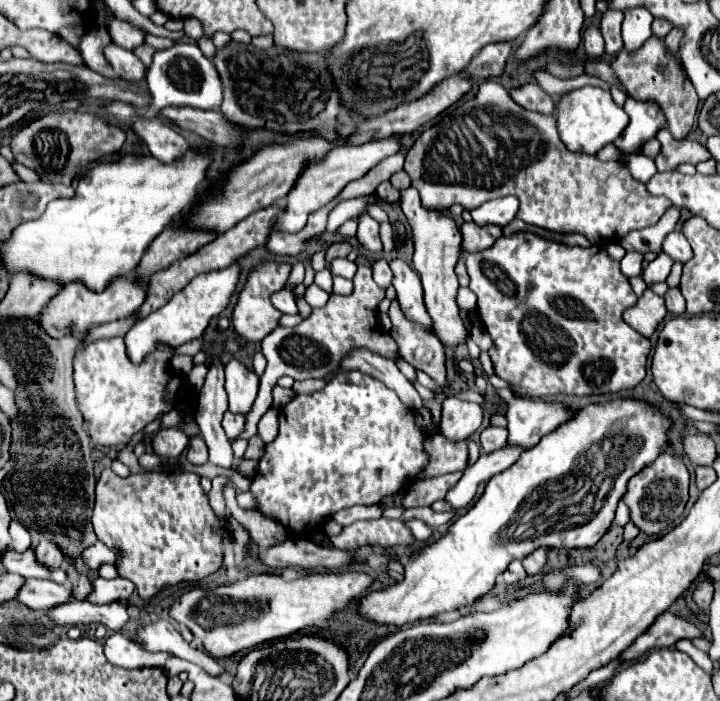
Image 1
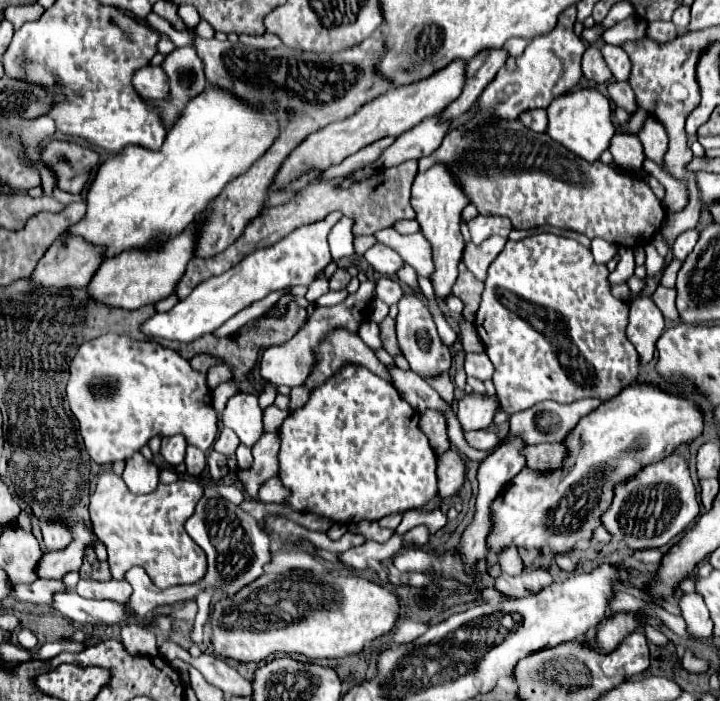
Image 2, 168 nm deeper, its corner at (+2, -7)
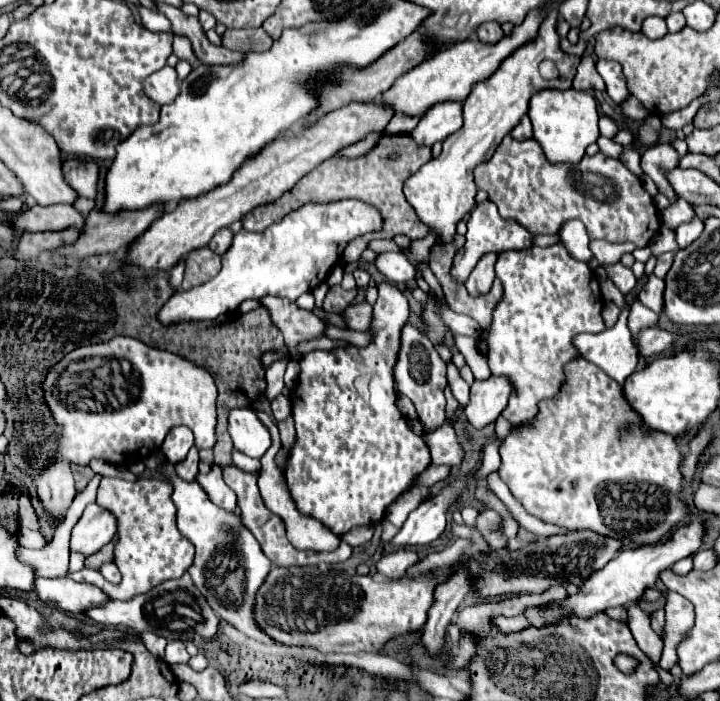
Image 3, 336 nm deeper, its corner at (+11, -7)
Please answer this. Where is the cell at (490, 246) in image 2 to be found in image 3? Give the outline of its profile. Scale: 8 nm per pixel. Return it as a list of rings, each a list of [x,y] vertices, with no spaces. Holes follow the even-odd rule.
[[[487,253],[477,261],[475,269],[471,271],[471,275],[465,283],[469,293],[477,295],[477,293],[487,293],[491,289],[493,279],[495,279],[495,273],[493,273],[495,261],[497,261],[497,253]]]

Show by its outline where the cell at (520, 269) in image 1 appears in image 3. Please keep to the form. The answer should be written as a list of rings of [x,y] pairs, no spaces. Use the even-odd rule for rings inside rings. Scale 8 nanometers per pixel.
[[[555,243],[551,247],[537,247],[531,245],[527,249],[509,249],[497,255],[495,263],[495,277],[503,285],[503,297],[497,301],[491,323],[487,327],[487,345],[489,345],[489,369],[495,377],[509,377],[513,385],[513,393],[509,395],[509,403],[503,409],[503,417],[513,423],[525,423],[533,419],[539,403],[545,399],[553,399],[561,393],[561,387],[567,379],[565,365],[577,359],[581,353],[573,345],[573,337],[579,333],[601,333],[605,331],[605,321],[601,317],[603,311],[603,297],[599,289],[599,281],[593,275],[591,267],[583,261],[577,261],[563,243]]]

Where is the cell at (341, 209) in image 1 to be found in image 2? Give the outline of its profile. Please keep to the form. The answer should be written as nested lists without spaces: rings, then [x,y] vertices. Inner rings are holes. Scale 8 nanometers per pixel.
[[[342,217],[334,225],[334,229],[330,231],[328,241],[330,241],[330,251],[332,251],[334,259],[356,255],[354,237],[352,237],[352,219],[350,217]]]

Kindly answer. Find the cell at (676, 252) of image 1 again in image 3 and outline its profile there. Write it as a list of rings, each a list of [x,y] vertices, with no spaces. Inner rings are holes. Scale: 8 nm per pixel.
[[[693,219],[689,223],[683,223],[675,229],[675,237],[677,237],[677,245],[679,249],[685,249],[689,247],[703,231],[703,221],[701,219]]]

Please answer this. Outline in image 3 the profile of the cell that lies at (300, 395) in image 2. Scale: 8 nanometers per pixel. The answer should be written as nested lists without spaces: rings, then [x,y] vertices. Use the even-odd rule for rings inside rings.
[[[291,415],[285,421],[277,421],[277,427],[279,427],[279,433],[281,433],[281,443],[289,451],[291,445],[293,445],[293,441],[295,441],[295,427],[293,427]]]

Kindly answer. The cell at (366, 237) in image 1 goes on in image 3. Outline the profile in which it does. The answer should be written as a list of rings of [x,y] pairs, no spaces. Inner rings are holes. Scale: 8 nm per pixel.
[[[379,253],[377,259],[373,261],[379,273],[383,273],[389,281],[393,283],[403,283],[407,279],[415,277],[415,269],[411,263],[407,263],[405,255],[401,253]]]

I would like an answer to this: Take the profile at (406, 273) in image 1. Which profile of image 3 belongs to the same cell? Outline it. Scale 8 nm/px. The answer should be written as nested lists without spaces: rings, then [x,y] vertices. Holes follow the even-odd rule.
[[[407,323],[401,329],[401,349],[397,353],[397,363],[395,363],[395,381],[397,389],[401,395],[407,395],[415,407],[419,421],[427,429],[437,429],[445,423],[445,361],[439,357],[435,345],[425,337],[413,323]]]

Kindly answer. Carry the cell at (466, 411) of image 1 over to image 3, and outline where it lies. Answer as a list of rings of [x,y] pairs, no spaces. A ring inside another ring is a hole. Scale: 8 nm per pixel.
[[[491,375],[485,381],[475,381],[471,385],[469,403],[463,407],[469,425],[475,429],[483,429],[485,425],[493,423],[505,409],[509,391],[511,391],[511,385],[509,385],[509,379],[505,377]]]

